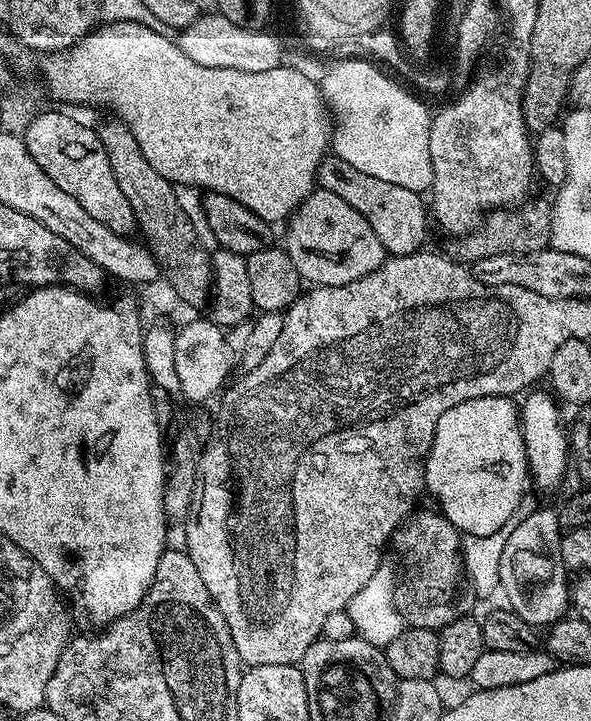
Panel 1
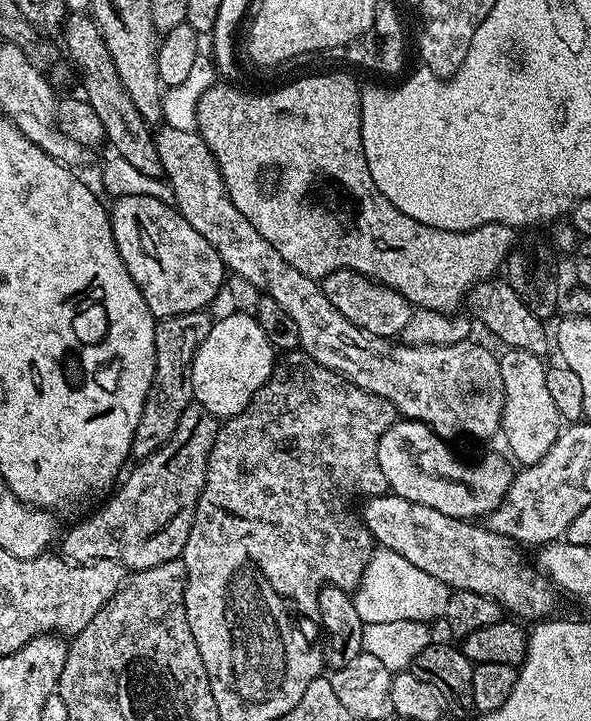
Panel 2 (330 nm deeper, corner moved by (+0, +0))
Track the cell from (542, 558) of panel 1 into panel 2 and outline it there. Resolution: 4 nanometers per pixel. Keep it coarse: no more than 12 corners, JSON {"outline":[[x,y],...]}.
{"outline":[[499,357],[500,423],[517,465],[537,464],[562,427],[541,357]]}

